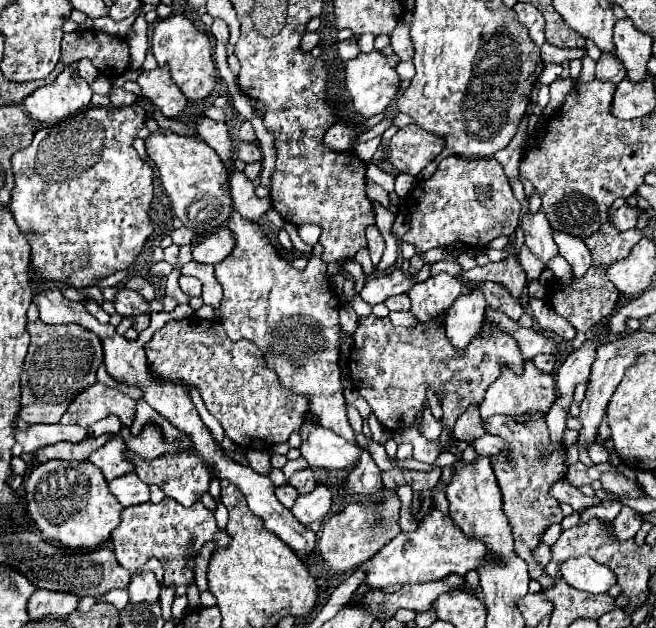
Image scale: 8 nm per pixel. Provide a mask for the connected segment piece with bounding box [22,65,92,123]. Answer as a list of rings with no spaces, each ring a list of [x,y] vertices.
[[[76,65],[64,69],[54,83],[38,87],[22,101],[22,109],[38,123],[54,123],[84,111],[90,105],[92,89],[90,85],[72,75]]]

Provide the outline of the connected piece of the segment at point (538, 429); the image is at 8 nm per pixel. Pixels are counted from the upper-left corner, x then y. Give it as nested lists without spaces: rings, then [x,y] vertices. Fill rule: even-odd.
[[[534,415],[530,417],[524,425],[508,419],[508,417],[490,417],[490,421],[484,421],[484,427],[492,435],[502,435],[506,439],[508,449],[502,451],[500,455],[490,457],[492,469],[496,473],[500,491],[504,495],[504,505],[502,511],[506,513],[510,525],[512,525],[512,535],[514,535],[514,551],[528,563],[529,575],[532,580],[538,581],[543,589],[552,587],[554,580],[544,573],[544,567],[532,559],[532,549],[538,547],[538,535],[564,519],[562,509],[558,501],[548,495],[548,489],[554,481],[562,479],[566,475],[566,465],[564,465],[564,453],[554,451],[548,455],[546,461],[540,461],[540,455],[546,453],[548,445],[548,429],[544,423],[544,415]]]

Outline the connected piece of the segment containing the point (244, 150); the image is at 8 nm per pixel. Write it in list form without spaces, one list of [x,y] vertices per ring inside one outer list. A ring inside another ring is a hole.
[[[240,143],[238,147],[238,157],[244,161],[244,163],[250,163],[250,161],[262,161],[262,151],[256,143]]]

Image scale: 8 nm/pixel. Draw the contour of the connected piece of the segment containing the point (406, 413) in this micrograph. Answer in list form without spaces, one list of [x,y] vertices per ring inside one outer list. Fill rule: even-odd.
[[[368,315],[360,317],[358,321],[358,327],[354,331],[354,347],[350,353],[350,375],[358,393],[367,401],[376,419],[392,433],[408,429],[416,421],[416,415],[424,409],[424,403],[428,401],[428,391],[432,391],[434,395],[442,395],[444,417],[440,419],[440,425],[442,429],[452,431],[458,417],[470,405],[482,403],[486,387],[498,377],[498,373],[502,373],[504,365],[514,369],[514,373],[522,373],[524,357],[518,349],[518,343],[508,333],[502,333],[502,329],[498,329],[496,325],[490,325],[490,321],[482,321],[478,337],[470,341],[466,349],[458,351],[450,345],[450,339],[444,333],[444,325],[438,321],[418,323],[414,327],[394,327],[388,317],[380,319],[376,315]]]

